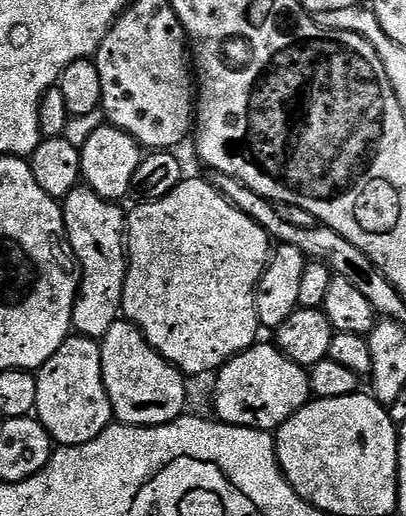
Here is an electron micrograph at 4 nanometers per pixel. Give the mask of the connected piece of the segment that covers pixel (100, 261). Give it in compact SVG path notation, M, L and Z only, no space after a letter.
M79 185L72 189L72 193L68 193L68 197L61 200L62 216L64 217L64 225L68 233L68 241L74 250L74 257L77 266L80 268L80 286L78 289L78 299L74 302L74 321L73 330L79 335L86 335L89 339L101 340L108 333L108 329L112 329L112 325L119 322L122 315L122 294L124 293L124 285L126 284L126 268L128 266L128 215L124 210L121 211L119 204L113 199L102 199L90 187Z

